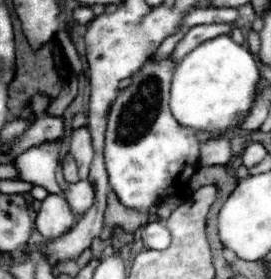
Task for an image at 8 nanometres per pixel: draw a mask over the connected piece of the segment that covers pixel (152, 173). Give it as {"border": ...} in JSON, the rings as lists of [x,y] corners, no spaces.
{"border":[[[149,59],[139,75],[133,77],[131,87],[123,89],[109,111],[109,125],[105,135],[105,167],[109,175],[109,185],[119,201],[135,211],[147,211],[149,207],[161,203],[163,195],[173,195],[181,185],[185,185],[199,163],[199,139],[191,127],[183,127],[169,111],[169,85],[173,75],[173,63],[169,59],[155,63]]]}

